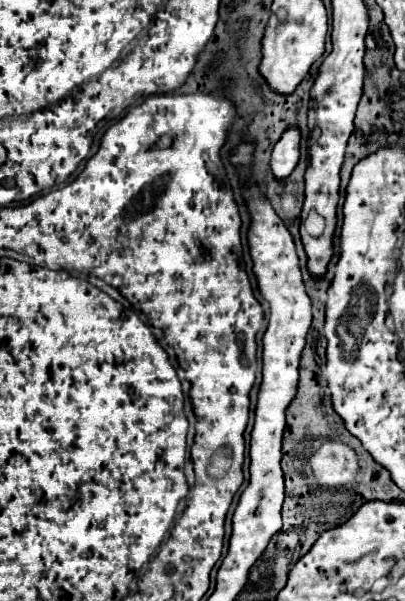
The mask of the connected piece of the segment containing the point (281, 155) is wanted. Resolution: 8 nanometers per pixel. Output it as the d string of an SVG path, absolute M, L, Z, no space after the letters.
M297 125L285 129L281 139L277 141L271 155L271 171L277 179L285 179L295 169L299 161L299 143L301 143L301 131Z

